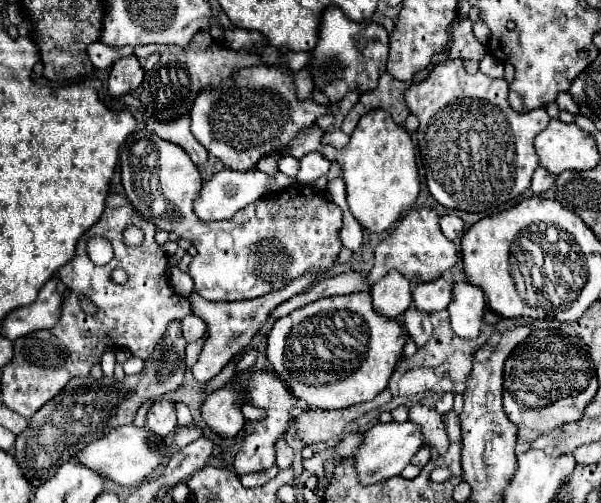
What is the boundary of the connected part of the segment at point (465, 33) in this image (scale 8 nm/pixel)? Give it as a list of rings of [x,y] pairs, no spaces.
[[[457,17],[449,29],[451,33],[451,49],[449,49],[449,57],[457,59],[475,59],[481,61],[487,55],[487,49],[483,43],[477,41],[477,37],[473,35],[473,23],[471,19],[461,19]]]

